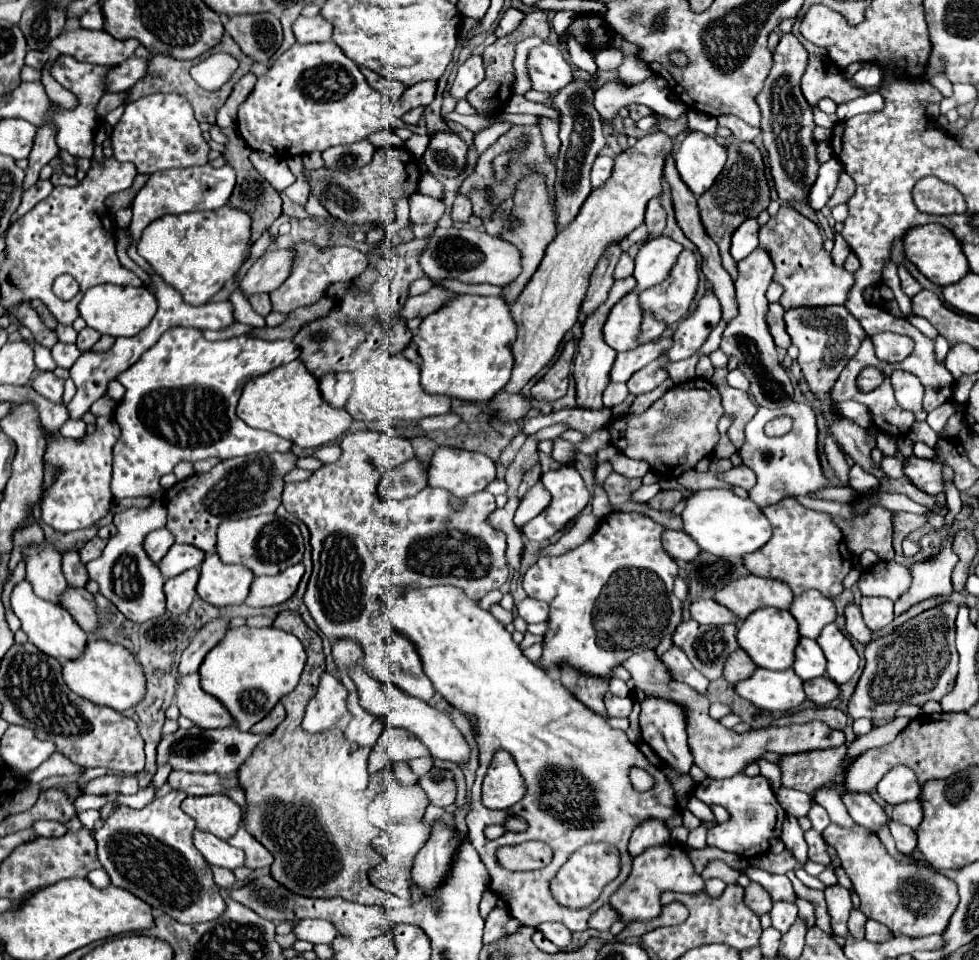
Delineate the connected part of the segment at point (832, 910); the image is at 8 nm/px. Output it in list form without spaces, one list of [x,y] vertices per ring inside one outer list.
[[[835,884],[825,888],[825,902],[827,902],[827,912],[831,916],[831,928],[835,934],[845,936],[847,934],[847,918],[851,912],[851,898],[849,890]]]

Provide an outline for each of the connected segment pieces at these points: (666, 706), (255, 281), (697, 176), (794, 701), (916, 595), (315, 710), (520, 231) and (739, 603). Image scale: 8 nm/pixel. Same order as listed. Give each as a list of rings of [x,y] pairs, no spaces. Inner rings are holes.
[[[645,698],[641,702],[641,716],[639,716],[639,726],[641,726],[641,738],[645,744],[651,746],[651,750],[665,760],[673,770],[679,774],[689,774],[693,766],[693,756],[687,748],[687,734],[685,734],[685,716],[683,708],[673,706],[669,700],[659,700],[659,698]]]
[[[275,250],[275,252],[265,252],[243,276],[239,282],[239,290],[249,298],[259,292],[273,292],[283,284],[287,278],[287,272],[291,272],[291,252],[289,250]]]
[[[693,130],[685,136],[673,156],[681,180],[697,198],[711,188],[727,160],[725,148],[719,146],[715,138]]]
[[[757,668],[751,678],[735,684],[735,688],[739,696],[769,712],[793,710],[807,698],[803,692],[803,680],[793,672],[793,668],[779,672]]]
[[[953,538],[945,540],[943,548],[939,550],[939,554],[927,562],[917,562],[911,564],[911,586],[909,590],[895,602],[895,614],[903,614],[909,606],[937,596],[937,594],[951,594],[953,586],[951,586],[951,572],[955,568],[955,564],[959,562],[957,554],[953,554],[951,550]]]
[[[329,672],[321,674],[319,690],[315,698],[309,702],[305,718],[303,718],[303,730],[315,734],[323,730],[343,732],[343,728],[349,724],[349,710],[347,710],[347,688],[341,684],[341,680]]]
[[[535,174],[535,176],[527,176],[525,180],[517,182],[517,190],[515,190],[515,196],[513,196],[515,204],[513,204],[513,212],[515,216],[523,222],[521,228],[505,228],[501,238],[503,240],[511,240],[515,242],[515,246],[523,252],[523,272],[519,274],[519,278],[515,282],[511,282],[509,286],[503,288],[503,298],[513,304],[515,302],[515,296],[523,290],[523,284],[527,284],[527,280],[533,276],[535,268],[541,264],[543,260],[543,252],[545,248],[553,242],[553,238],[557,236],[557,222],[555,222],[555,206],[553,206],[553,194],[547,190],[547,184],[543,182],[543,176]]]
[[[747,576],[727,584],[727,588],[715,594],[715,600],[731,608],[739,618],[747,618],[757,608],[773,606],[779,610],[789,610],[793,602],[793,592],[787,584],[779,580],[767,580],[761,576]]]

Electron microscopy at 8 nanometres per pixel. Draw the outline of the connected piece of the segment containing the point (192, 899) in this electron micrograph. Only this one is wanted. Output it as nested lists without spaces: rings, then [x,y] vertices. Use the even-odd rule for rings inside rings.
[[[171,790],[167,796],[155,798],[141,810],[115,806],[103,828],[95,832],[95,842],[99,844],[97,854],[107,872],[97,868],[87,878],[99,888],[107,888],[109,884],[125,888],[153,910],[161,910],[177,922],[197,924],[219,918],[225,912],[225,902],[213,882],[209,864],[191,844],[195,822],[179,806],[183,798],[183,792]],[[193,878],[199,886],[193,886]]]

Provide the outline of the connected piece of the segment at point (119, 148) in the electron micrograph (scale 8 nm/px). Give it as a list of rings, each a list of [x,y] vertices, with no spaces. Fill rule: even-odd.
[[[149,94],[129,102],[125,114],[111,132],[111,148],[119,162],[133,162],[141,174],[207,164],[209,152],[209,144],[201,136],[193,108],[181,94]],[[189,144],[195,146],[195,152],[189,152]]]

